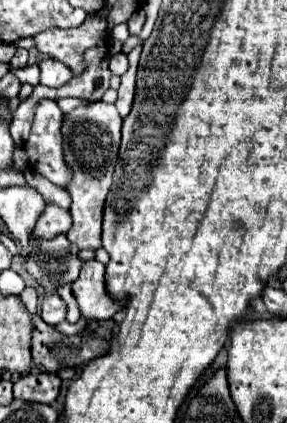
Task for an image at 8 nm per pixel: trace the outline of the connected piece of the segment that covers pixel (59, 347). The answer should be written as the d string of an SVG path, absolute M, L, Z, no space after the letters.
M40 315L32 317L32 339L31 339L31 356L32 362L36 365L38 371L46 373L58 373L64 367L84 367L88 361L106 355L106 339L98 335L64 335L56 331L54 327L46 325Z

